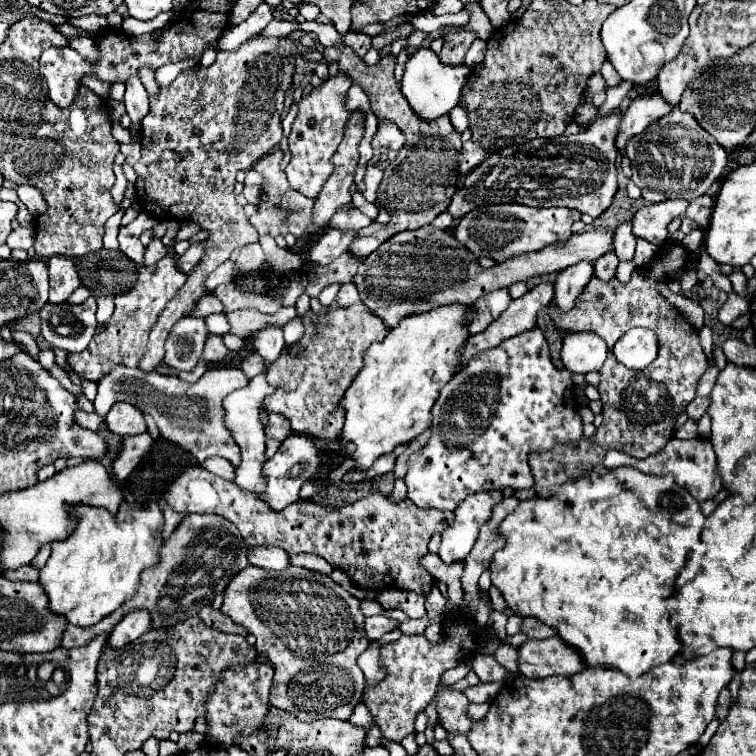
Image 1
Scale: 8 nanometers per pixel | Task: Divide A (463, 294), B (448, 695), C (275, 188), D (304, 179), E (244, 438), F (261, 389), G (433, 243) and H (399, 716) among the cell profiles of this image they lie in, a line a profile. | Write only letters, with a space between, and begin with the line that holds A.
A G
B
C
D
E F
H

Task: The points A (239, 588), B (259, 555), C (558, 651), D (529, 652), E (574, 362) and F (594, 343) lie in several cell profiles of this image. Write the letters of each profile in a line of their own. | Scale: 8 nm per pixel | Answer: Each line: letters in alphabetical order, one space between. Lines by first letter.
A
B
C D
E F

